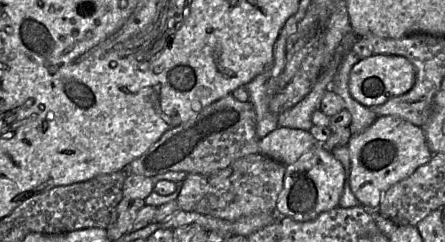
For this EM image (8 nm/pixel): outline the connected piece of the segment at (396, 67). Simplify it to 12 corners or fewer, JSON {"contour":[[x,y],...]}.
{"contour":[[373,54],[352,68],[348,88],[373,107],[410,91],[415,68]]}

